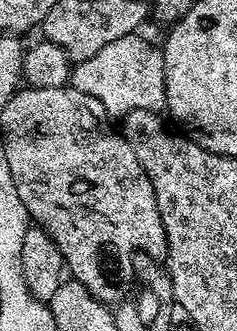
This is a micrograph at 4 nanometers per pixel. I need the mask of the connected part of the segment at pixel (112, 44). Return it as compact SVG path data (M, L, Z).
M136 33L109 41L101 53L89 57L72 70L70 86L81 93L89 93L89 97L97 97L111 117L122 117L137 110L162 112L167 106L163 53L156 44L154 47L141 36Z

